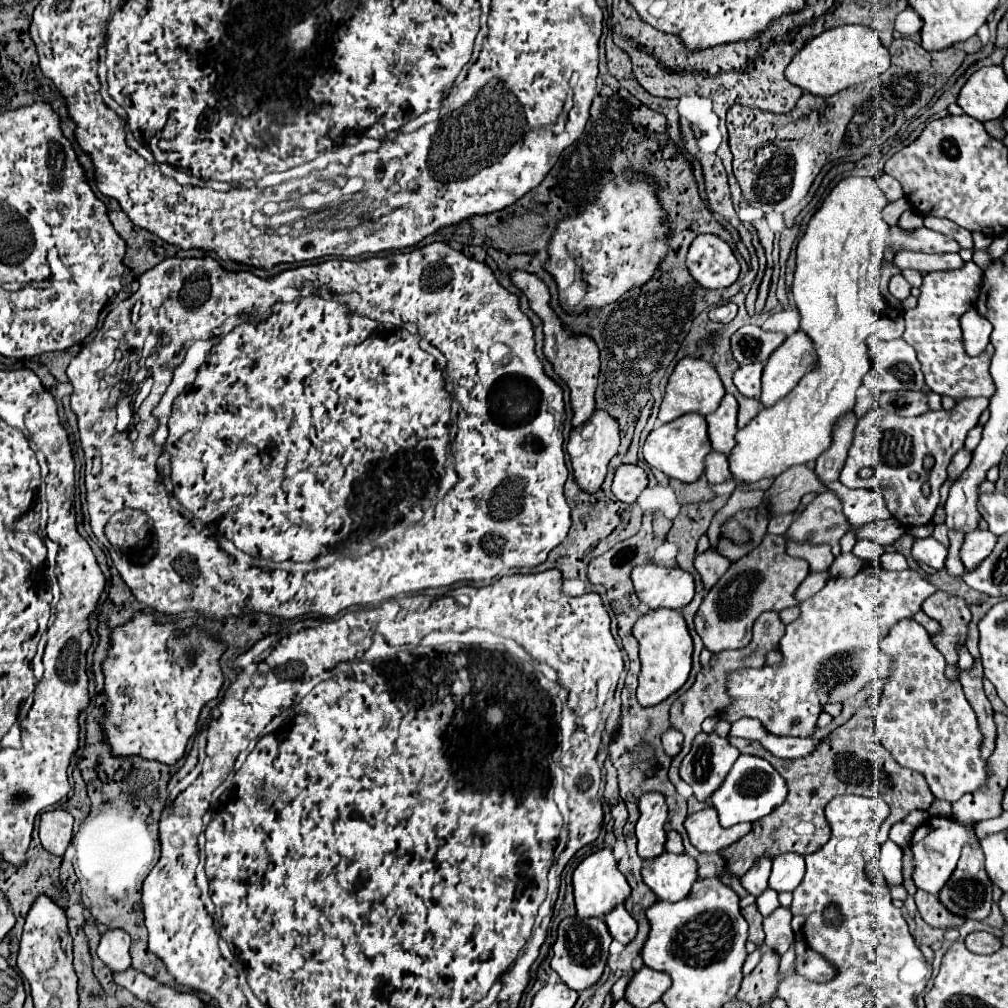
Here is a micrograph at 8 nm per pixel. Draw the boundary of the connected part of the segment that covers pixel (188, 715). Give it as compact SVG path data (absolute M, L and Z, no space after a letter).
M137 613L133 621L121 625L113 631L111 653L103 663L105 671L105 695L109 699L107 715L101 719L101 725L107 733L107 741L117 755L141 755L145 759L157 759L161 763L173 765L183 757L187 739L197 729L197 717L201 707L215 699L223 675L219 669L219 657L225 651L225 645L209 639L203 633L193 629L187 637L173 635L173 625L157 625L151 613Z

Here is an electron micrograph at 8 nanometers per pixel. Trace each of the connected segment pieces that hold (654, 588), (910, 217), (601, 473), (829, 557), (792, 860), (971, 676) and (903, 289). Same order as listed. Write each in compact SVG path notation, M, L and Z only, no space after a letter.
M655 563L639 565L631 573L637 597L649 609L683 609L691 603L695 583L691 573L679 567L661 567Z
M913 209L905 211L899 219L899 227L903 229L917 229L924 226L924 217L922 215L917 215Z
M595 409L593 417L591 417L593 425L595 425L595 431L589 439L583 439L581 437L581 427L575 427L571 431L571 437L569 437L569 443L567 443L567 451L571 455L571 465L573 465L573 471L575 471L575 479L579 483L579 487L583 491L597 491L607 475L607 465L609 461L613 459L613 455L617 453L617 447L619 447L619 421L605 409Z
M787 543L787 553L799 559L805 559L811 567L811 573L817 571L827 571L829 565L833 563L833 553L829 545L801 545L801 543Z
M783 853L773 859L769 887L775 891L793 891L805 875L805 861L799 853Z
M975 659L971 669L963 669L959 673L959 681L963 685L967 701L971 703L971 707L977 713L981 733L985 735L985 743L981 745L981 749L983 749L983 755L987 759L995 749L995 723L993 723L993 709L991 709L991 705L989 705L989 701L983 693L983 665L981 665L981 659Z
M897 273L897 275L891 277L891 281L889 281L889 293L893 297L897 297L899 301L903 301L903 299L907 299L911 295L911 287L909 287L909 283L905 281L905 277L901 273Z

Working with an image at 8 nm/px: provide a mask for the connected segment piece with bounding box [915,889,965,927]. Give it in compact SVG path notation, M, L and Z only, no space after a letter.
M917 889L915 903L917 903L917 909L919 909L923 921L933 925L933 927L951 927L951 925L961 927L965 923L963 917L953 915L949 909L945 911L945 907L943 907L943 903L939 901L937 895L929 895L923 889Z

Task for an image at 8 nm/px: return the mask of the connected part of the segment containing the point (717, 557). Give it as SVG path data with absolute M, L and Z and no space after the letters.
M709 547L709 549L703 551L701 555L697 555L697 559L695 559L695 569L699 571L699 575L701 575L703 583L705 583L705 587L711 589L711 587L717 583L717 579L729 569L729 563L731 563L731 561L729 561L727 557L723 557L717 549Z

